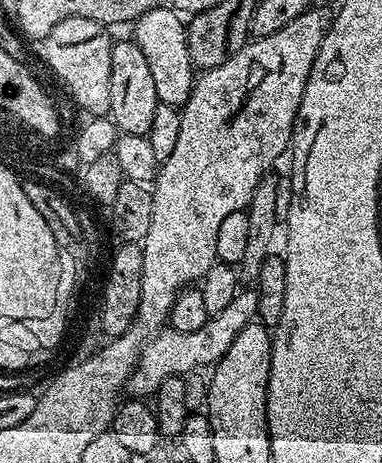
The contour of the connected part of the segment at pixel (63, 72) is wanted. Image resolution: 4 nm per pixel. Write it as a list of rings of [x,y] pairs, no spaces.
[[[71,17],[62,19],[42,41],[45,63],[64,84],[73,103],[92,117],[105,116],[110,107],[110,55],[114,41],[108,38],[108,33],[109,30],[94,19]]]

